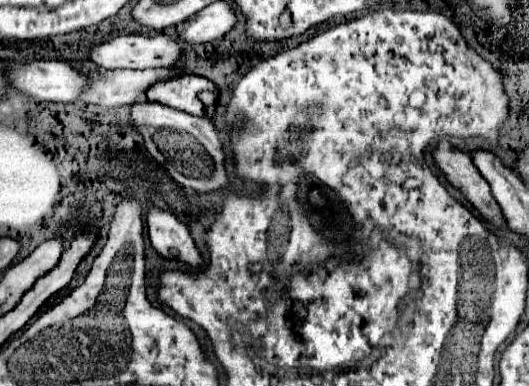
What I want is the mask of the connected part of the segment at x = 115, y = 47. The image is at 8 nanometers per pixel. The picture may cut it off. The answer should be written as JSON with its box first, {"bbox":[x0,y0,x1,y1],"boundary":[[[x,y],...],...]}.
{"bbox":[89,34,181,68],"boundary":[[[139,34],[117,36],[113,40],[91,46],[89,50],[89,60],[103,68],[169,68],[175,64],[175,60],[179,60],[179,56],[181,48],[177,40],[165,34],[153,38]]]}

